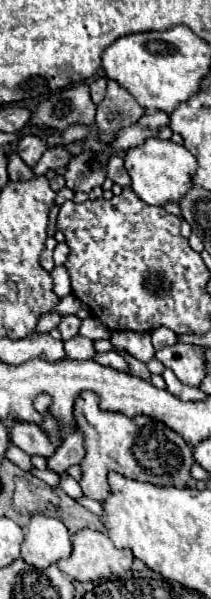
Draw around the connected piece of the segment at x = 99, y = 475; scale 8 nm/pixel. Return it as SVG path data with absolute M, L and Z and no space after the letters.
M81 392L75 400L75 422L77 430L83 434L85 444L85 460L81 462L83 494L105 502L111 496L107 474L117 472L125 478L133 478L139 482L149 482L153 486L175 486L189 488L191 486L191 466L195 464L193 446L189 446L177 432L167 428L165 424L155 422L149 416L127 418L119 412L105 412L99 408L97 394Z

